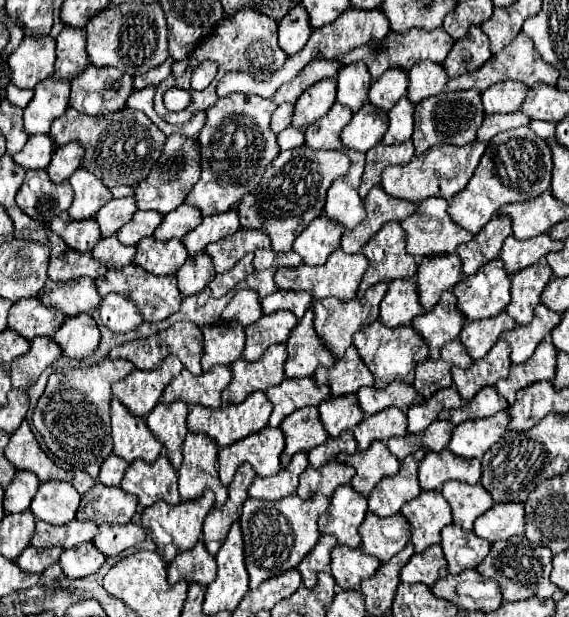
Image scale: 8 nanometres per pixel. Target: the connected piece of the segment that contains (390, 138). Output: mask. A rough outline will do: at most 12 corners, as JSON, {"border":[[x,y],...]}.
{"border":[[401,97],[389,111],[385,145],[413,133],[413,103]]}

